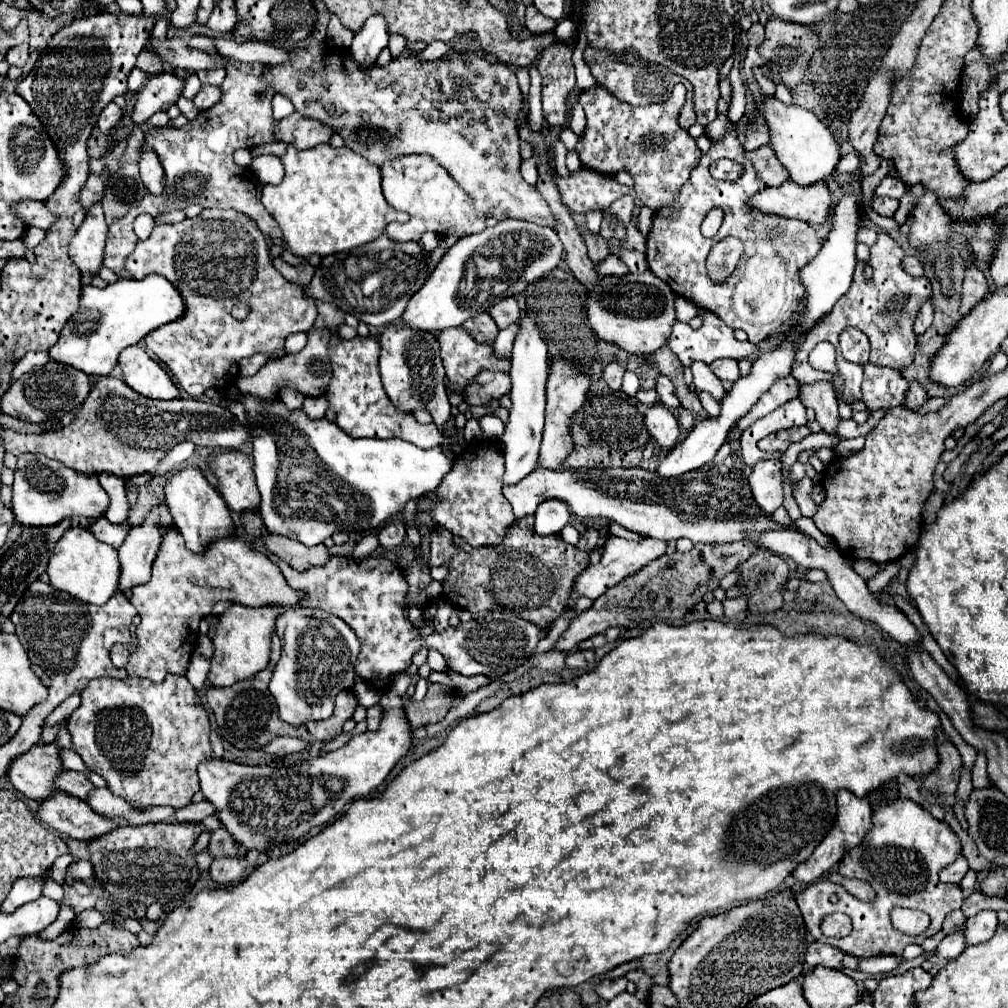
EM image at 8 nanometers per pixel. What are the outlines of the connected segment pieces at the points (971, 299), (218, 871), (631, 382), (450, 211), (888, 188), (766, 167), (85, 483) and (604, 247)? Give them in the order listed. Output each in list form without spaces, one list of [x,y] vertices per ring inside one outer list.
[[[974,265],[966,271],[964,283],[962,283],[962,301],[960,301],[960,315],[964,317],[984,295],[988,293],[988,283],[982,271],[978,271]]]
[[[214,859],[210,865],[210,877],[218,885],[236,883],[244,877],[246,867],[248,867],[246,859]]]
[[[626,371],[622,381],[622,391],[629,397],[635,397],[640,389],[639,379],[633,372]]]
[[[404,155],[382,165],[382,191],[386,201],[410,215],[406,225],[390,223],[386,225],[386,235],[396,243],[420,241],[426,231],[432,231],[440,237],[462,237],[466,233],[480,233],[486,227],[486,217],[474,209],[472,199],[458,187],[458,183],[448,175],[448,171],[438,165],[430,155]]]
[[[888,175],[874,191],[880,197],[892,197],[892,199],[900,199],[906,193],[906,183],[900,177],[892,177]]]
[[[762,145],[756,151],[746,151],[746,159],[750,159],[754,169],[758,171],[758,177],[770,187],[778,187],[790,177],[782,163],[776,159],[770,145]]]
[[[26,453],[18,457],[12,485],[12,513],[20,525],[42,527],[56,525],[64,517],[98,517],[108,509],[108,493],[102,489],[98,477],[82,475],[66,469],[56,459],[46,459],[38,453]]]
[[[584,227],[582,229],[582,237],[584,237],[584,243],[588,247],[588,257],[592,259],[592,263],[598,263],[606,255],[610,255],[608,253],[608,243],[606,243],[606,239],[602,235],[594,235],[590,229]]]

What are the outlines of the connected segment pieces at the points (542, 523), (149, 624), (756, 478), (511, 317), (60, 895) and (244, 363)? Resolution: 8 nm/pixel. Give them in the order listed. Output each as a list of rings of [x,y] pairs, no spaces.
[[[548,499],[536,509],[534,517],[536,517],[534,529],[538,535],[554,535],[554,533],[560,533],[564,525],[568,525],[570,511],[564,501]]]
[[[168,527],[162,535],[162,547],[152,563],[150,581],[132,589],[130,601],[142,621],[135,630],[138,647],[126,663],[128,675],[160,683],[168,673],[186,673],[194,645],[184,643],[186,639],[190,641],[192,633],[198,633],[200,619],[210,615],[212,605],[222,599],[248,607],[286,607],[298,603],[302,595],[292,591],[278,565],[262,551],[252,549],[248,541],[240,537],[222,537],[206,545],[200,555],[194,555],[194,551],[186,549],[180,531],[176,527]]]
[[[758,461],[748,477],[754,501],[766,515],[782,505],[782,467],[780,461]]]
[[[502,299],[502,303],[496,303],[494,307],[490,307],[488,313],[492,315],[492,319],[496,321],[496,325],[500,329],[504,329],[510,323],[514,323],[514,321],[520,319],[520,311],[518,311],[516,299]]]
[[[49,879],[43,887],[43,895],[60,903],[64,898],[63,886]]]
[[[258,353],[239,362],[242,375],[255,375],[260,368],[269,360],[266,354]]]

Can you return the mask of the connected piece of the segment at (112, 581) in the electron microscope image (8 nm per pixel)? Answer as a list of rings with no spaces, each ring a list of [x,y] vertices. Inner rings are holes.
[[[80,525],[64,531],[62,539],[56,543],[48,559],[50,585],[58,591],[64,591],[92,605],[104,605],[118,591],[118,575],[120,575],[120,563],[116,549],[98,541],[88,527]]]

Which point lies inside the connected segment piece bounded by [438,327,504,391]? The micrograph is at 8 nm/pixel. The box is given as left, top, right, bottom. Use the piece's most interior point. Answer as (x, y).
(463, 358)

